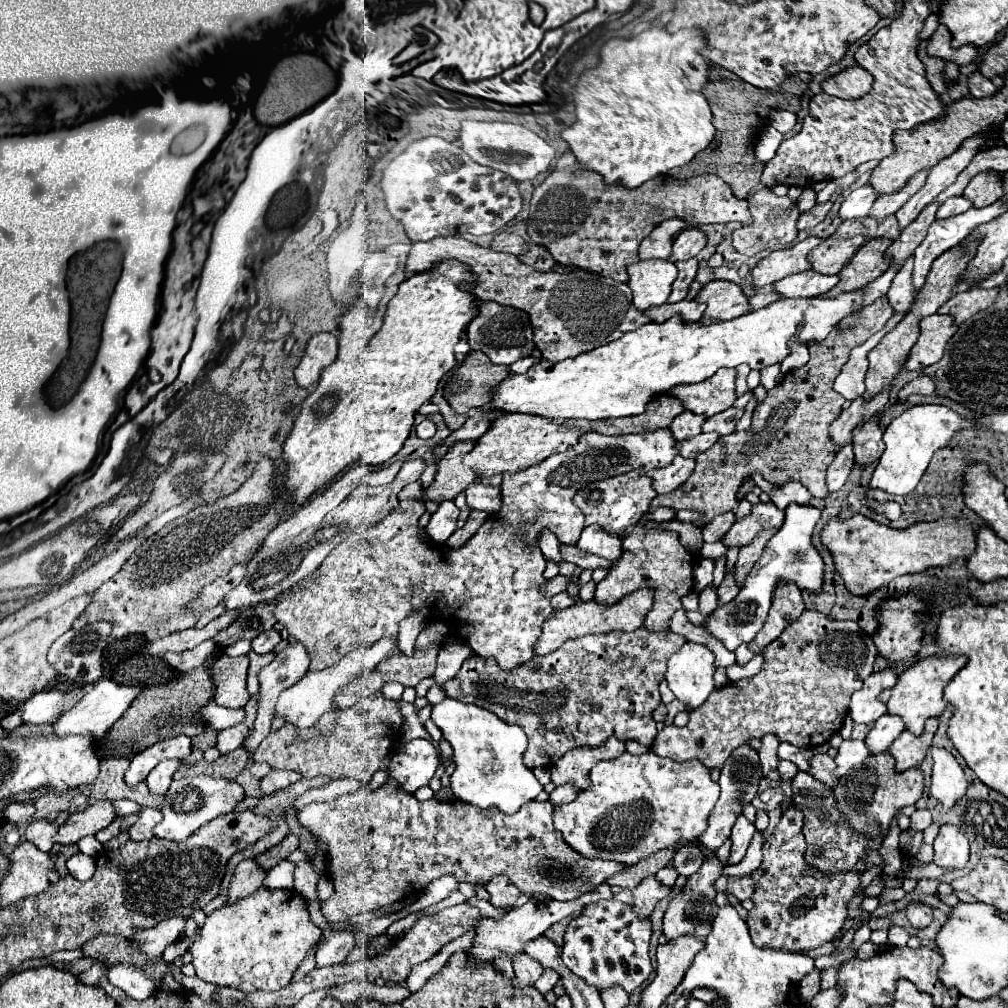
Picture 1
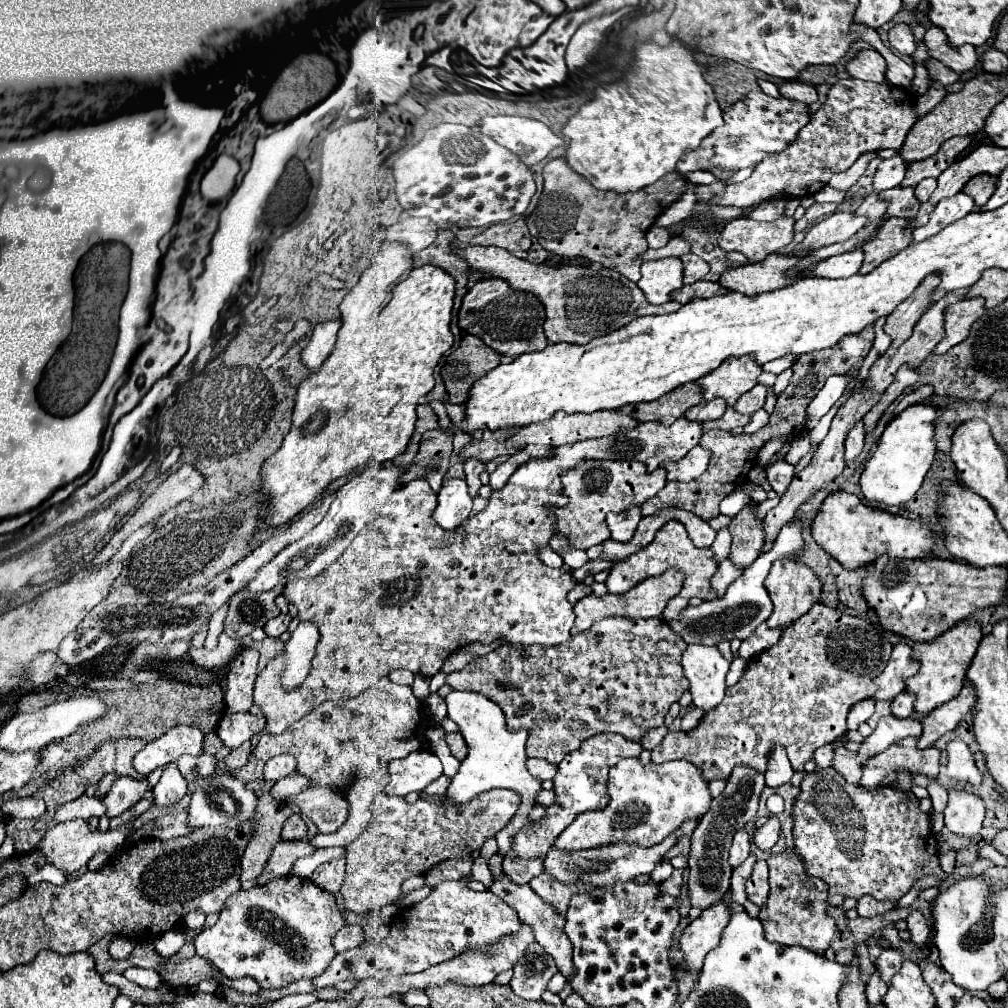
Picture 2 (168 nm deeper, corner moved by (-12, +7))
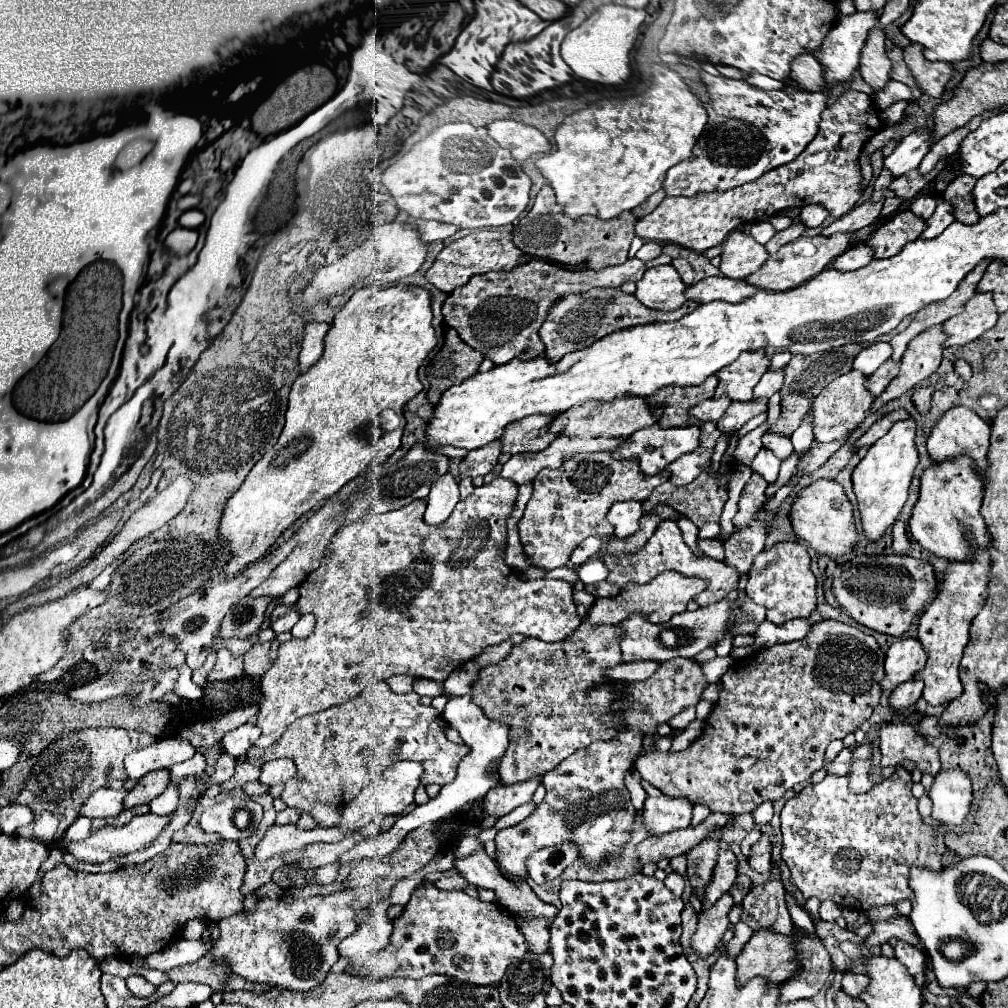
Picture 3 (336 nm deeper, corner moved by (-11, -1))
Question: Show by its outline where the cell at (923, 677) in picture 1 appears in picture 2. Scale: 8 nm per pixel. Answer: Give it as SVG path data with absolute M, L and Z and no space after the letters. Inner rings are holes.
M965 618L961 622L957 622L953 628L945 630L941 636L937 636L931 642L915 642L913 644L913 656L915 660L921 662L921 668L915 676L911 676L905 684L907 684L907 692L913 692L917 696L915 700L915 710L917 712L925 712L929 714L931 710L935 710L939 704L945 704L949 700L953 700L959 690L963 688L963 680L965 680L965 672L977 652L977 646L981 642L983 634L981 634L981 624L977 618Z

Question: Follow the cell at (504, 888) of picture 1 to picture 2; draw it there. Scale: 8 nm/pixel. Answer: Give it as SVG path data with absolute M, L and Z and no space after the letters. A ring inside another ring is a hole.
M597 734L581 744L579 750L569 752L563 762L557 766L557 774L553 778L555 802L547 808L545 816L537 822L529 822L529 828L517 832L513 836L511 850L503 858L503 872L515 884L527 884L531 878L543 872L543 858L553 846L555 838L577 818L577 814L587 810L601 810L609 804L607 794L607 778L609 768L613 768L623 758L633 758L641 754L639 742L629 742L619 734Z

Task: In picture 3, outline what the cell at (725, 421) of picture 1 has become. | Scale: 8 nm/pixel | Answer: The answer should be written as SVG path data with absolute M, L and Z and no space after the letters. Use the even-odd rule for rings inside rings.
M784 370L766 372L754 388L754 398L772 398L782 388L782 380L784 380Z

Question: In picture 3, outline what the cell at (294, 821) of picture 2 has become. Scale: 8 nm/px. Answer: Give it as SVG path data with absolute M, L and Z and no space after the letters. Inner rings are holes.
M286 808L284 812L278 814L276 824L278 824L278 826L284 826L284 824L296 824L298 818L300 818L300 812L298 812L298 810L294 810L294 808Z

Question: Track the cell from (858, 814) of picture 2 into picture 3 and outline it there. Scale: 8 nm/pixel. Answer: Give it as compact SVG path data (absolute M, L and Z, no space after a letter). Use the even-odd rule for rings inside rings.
M898 766L888 780L864 794L852 794L846 776L826 776L818 784L808 784L786 802L780 814L784 836L782 860L790 868L790 882L804 894L804 898L816 896L818 900L832 900L842 908L858 908L864 912L874 906L912 900L910 870L916 866L940 872L942 854L946 850L946 846L932 836L932 828L922 822L916 804L918 800L912 796L912 776L902 766Z

